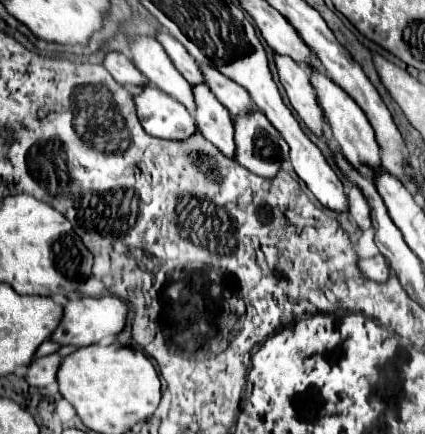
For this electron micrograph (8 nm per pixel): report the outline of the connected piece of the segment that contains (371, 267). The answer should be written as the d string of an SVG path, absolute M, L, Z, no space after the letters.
M375 255L375 257L367 257L367 259L359 259L359 265L361 265L361 271L365 273L365 277L373 279L373 281L379 281L379 283L385 283L389 277L391 277L391 267L389 267L389 261L385 257Z

